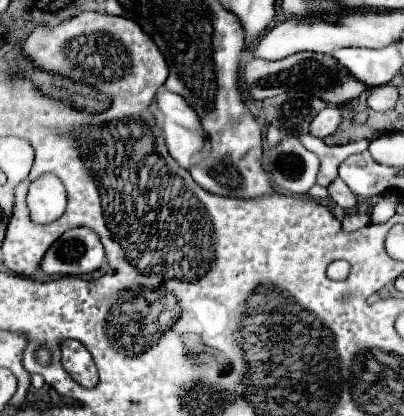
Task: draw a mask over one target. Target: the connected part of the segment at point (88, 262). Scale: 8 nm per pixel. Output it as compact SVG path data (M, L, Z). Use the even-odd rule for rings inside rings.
M86 227L66 231L54 241L40 261L40 269L46 275L84 275L96 271L104 261L104 249Z

